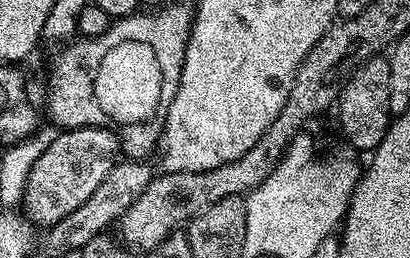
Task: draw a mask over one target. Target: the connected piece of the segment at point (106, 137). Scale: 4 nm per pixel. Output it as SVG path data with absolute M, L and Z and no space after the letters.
M71 128L57 134L59 136L55 135L51 139L44 154L36 158L36 166L32 166L32 174L28 174L26 193L22 195L21 207L24 209L24 215L35 226L56 224L87 202L120 156L118 133L110 128Z

